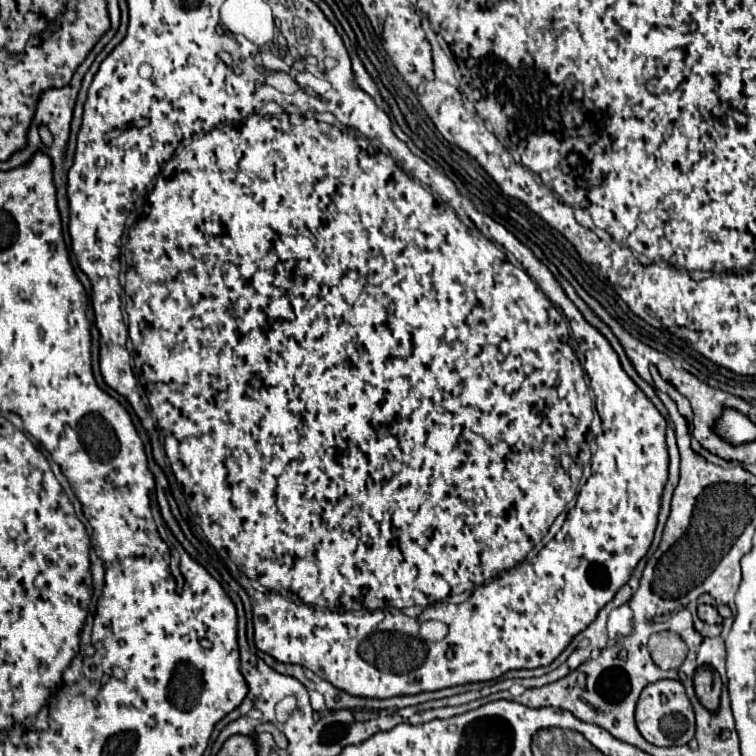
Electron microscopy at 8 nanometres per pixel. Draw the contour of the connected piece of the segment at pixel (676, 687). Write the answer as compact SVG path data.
M659 680L643 688L635 720L641 736L655 746L683 746L695 736L695 714L679 680Z

